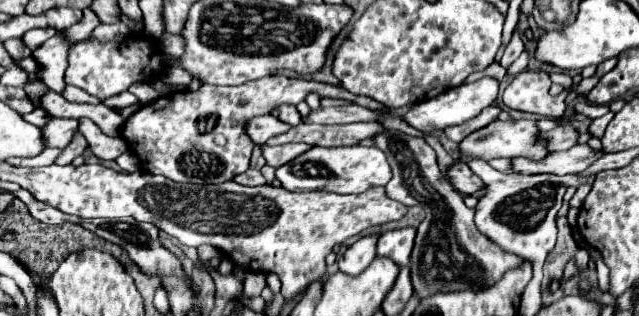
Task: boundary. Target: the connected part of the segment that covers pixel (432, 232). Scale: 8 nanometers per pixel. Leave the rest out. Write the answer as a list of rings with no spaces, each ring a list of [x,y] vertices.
[[[385,130],[381,136],[375,136],[373,140],[375,140],[377,148],[381,148],[385,152],[385,156],[391,164],[393,178],[385,186],[387,196],[401,202],[401,204],[415,204],[415,200],[417,200],[425,210],[425,220],[417,228],[415,246],[413,246],[413,254],[411,254],[411,266],[409,266],[411,268],[411,282],[413,282],[413,290],[415,290],[417,298],[427,298],[427,296],[433,296],[439,292],[485,290],[485,288],[493,286],[497,280],[501,280],[505,272],[515,270],[525,262],[525,258],[521,258],[513,252],[507,252],[503,248],[497,248],[497,244],[493,244],[491,240],[485,240],[485,236],[481,236],[481,232],[475,232],[473,210],[465,206],[461,194],[441,174],[441,170],[437,166],[435,152],[423,138],[413,138],[403,132],[395,132],[395,130]]]

